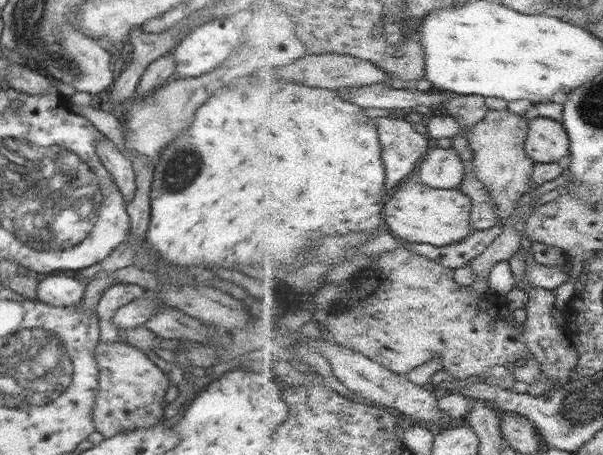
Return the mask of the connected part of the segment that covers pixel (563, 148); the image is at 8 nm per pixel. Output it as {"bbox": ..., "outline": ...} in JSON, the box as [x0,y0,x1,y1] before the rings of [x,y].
{"bbox":[526,116,572,162],"outline":[[[539,116],[530,122],[526,148],[536,162],[565,162],[572,154],[572,140],[563,122]]]}

